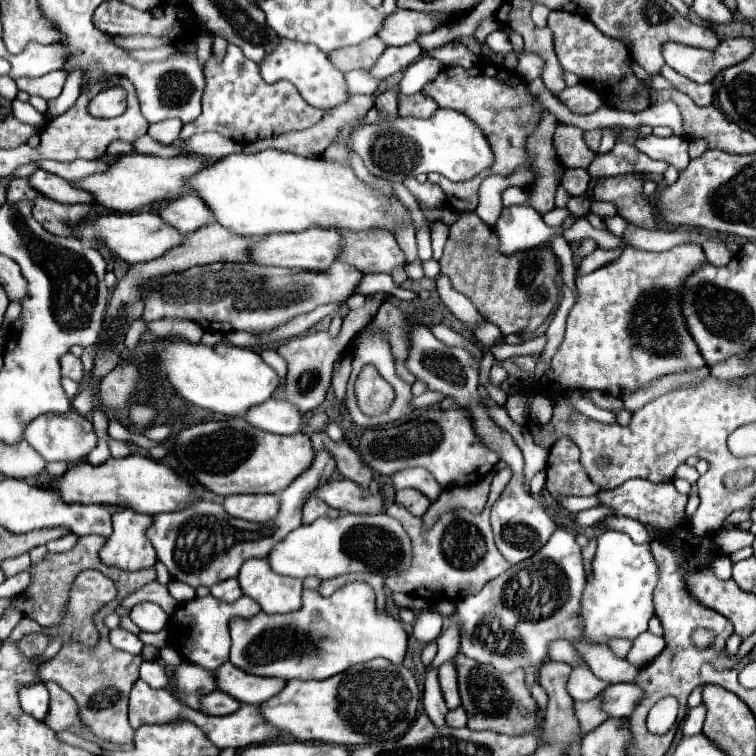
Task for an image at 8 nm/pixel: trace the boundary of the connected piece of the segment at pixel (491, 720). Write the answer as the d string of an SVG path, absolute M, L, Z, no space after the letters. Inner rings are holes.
M457 652L453 658L457 666L457 682L459 694L463 700L463 708L469 714L469 728L471 730L497 730L501 734L519 736L535 726L535 700L529 702L529 690L525 686L525 672L517 670L513 674L501 674L489 664L479 664L465 654Z

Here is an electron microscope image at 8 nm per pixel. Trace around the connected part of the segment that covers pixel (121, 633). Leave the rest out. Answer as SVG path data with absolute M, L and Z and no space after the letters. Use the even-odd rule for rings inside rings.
M123 628L111 630L111 632L109 632L109 642L111 642L115 648L125 650L125 652L129 652L129 654L141 654L141 648L143 648L141 640L139 640L135 634L131 634L131 632L123 630Z

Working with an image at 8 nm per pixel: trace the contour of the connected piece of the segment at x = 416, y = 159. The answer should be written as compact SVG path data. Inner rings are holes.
M437 108L433 118L393 118L351 128L351 150L357 152L365 168L391 182L403 182L417 174L437 172L453 182L471 180L493 164L489 142L465 114Z

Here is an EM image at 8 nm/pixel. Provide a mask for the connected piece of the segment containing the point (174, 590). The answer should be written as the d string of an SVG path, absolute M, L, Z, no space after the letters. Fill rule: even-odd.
M171 580L171 582L167 584L167 588L169 588L169 594L171 594L177 602L187 602L187 600L191 600L191 598L195 596L195 588L191 588L191 586L185 584L185 582Z

